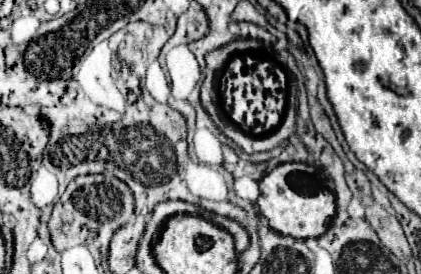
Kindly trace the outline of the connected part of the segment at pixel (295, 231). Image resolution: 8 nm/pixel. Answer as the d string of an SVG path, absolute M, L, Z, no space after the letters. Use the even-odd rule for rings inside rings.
M283 163L269 171L259 181L261 195L257 199L259 211L267 217L269 227L281 235L289 235L295 239L321 237L335 215L335 195L325 181L321 169L309 163Z

